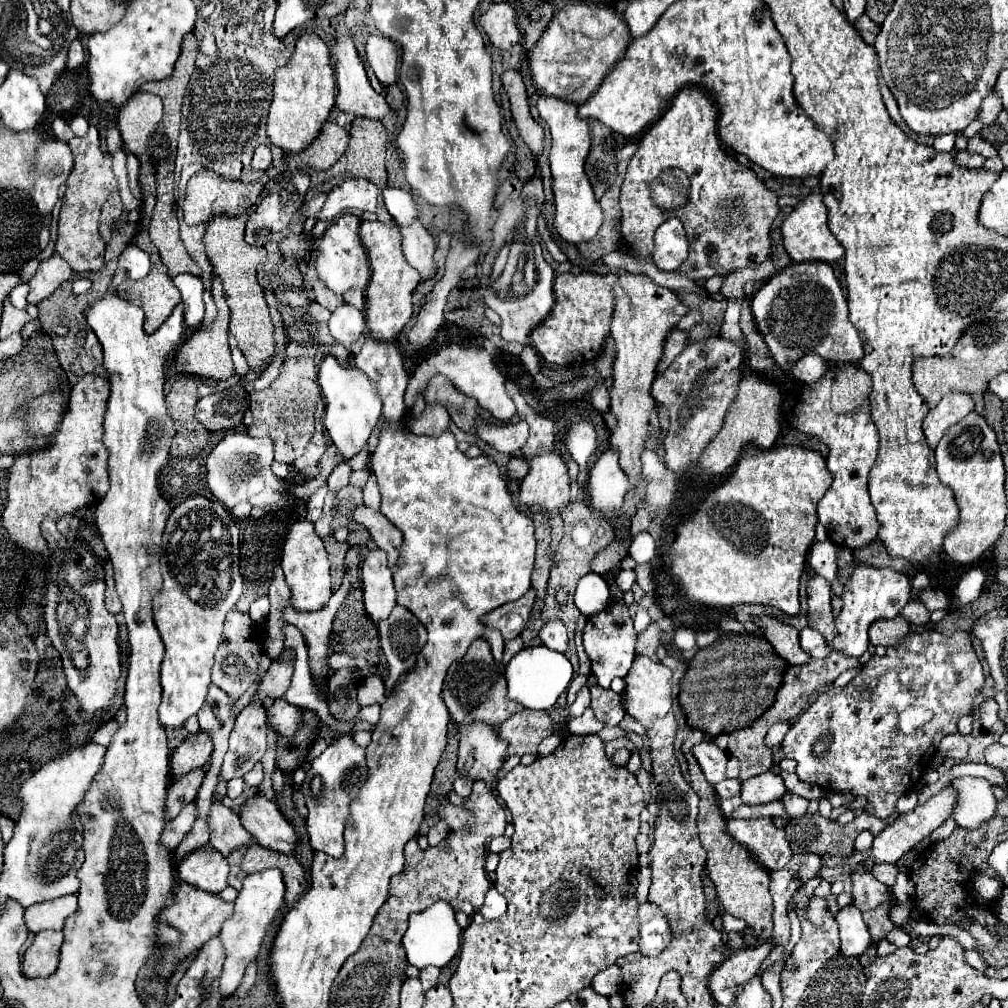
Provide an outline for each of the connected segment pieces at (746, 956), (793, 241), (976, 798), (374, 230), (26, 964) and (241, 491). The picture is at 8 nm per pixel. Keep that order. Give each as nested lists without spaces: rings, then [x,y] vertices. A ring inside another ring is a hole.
[[[763,943],[757,949],[737,949],[729,957],[725,957],[723,963],[719,963],[709,977],[713,999],[729,1007],[733,1003],[733,993],[737,991],[737,985],[741,985],[741,981],[753,979],[753,975],[759,973],[761,961],[769,955],[771,949],[771,943]]]
[[[811,193],[807,195],[797,207],[795,211],[785,219],[783,227],[781,227],[781,235],[783,235],[783,245],[789,253],[789,257],[793,261],[823,261],[823,263],[833,263],[837,259],[843,257],[843,247],[841,243],[835,239],[835,235],[829,231],[827,225],[827,207],[823,203],[823,195],[821,193]]]
[[[957,777],[951,781],[951,787],[957,789],[957,803],[951,817],[959,827],[975,829],[977,825],[993,817],[997,799],[987,779]]]
[[[361,221],[359,229],[361,243],[369,255],[369,269],[371,269],[371,281],[367,285],[365,297],[367,297],[367,327],[379,341],[391,341],[395,339],[401,329],[407,325],[413,313],[413,301],[411,295],[415,287],[419,285],[421,277],[417,269],[413,269],[401,251],[401,235],[397,227],[383,225],[381,221]]]
[[[41,931],[33,945],[25,951],[21,971],[25,977],[49,977],[59,965],[59,947],[63,931]]]
[[[231,433],[225,435],[207,457],[207,487],[211,495],[233,509],[241,501],[249,501],[253,507],[263,507],[267,511],[279,511],[291,507],[291,495],[287,493],[287,483],[277,479],[271,471],[273,443],[269,437],[251,437]]]

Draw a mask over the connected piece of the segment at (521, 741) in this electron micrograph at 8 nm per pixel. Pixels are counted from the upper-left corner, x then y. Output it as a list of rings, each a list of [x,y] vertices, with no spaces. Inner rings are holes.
[[[523,709],[513,713],[497,727],[497,735],[507,741],[505,757],[523,757],[523,755],[537,755],[539,743],[555,733],[555,723],[547,711],[529,711]]]

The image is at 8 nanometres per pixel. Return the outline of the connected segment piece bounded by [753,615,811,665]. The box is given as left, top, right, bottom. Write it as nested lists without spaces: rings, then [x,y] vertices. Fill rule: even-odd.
[[[759,615],[753,617],[753,621],[761,627],[765,639],[773,645],[775,653],[789,665],[805,665],[811,659],[809,653],[801,649],[799,631],[795,627],[781,623],[771,615]]]

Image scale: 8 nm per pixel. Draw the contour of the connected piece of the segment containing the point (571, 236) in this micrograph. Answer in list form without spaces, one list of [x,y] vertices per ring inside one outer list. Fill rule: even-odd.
[[[541,95],[537,101],[539,115],[547,121],[553,137],[549,151],[551,173],[553,173],[553,195],[555,195],[555,229],[567,243],[591,241],[603,225],[603,209],[593,195],[593,187],[585,173],[585,159],[591,147],[591,131],[587,119],[577,115],[577,105],[561,101],[557,97]]]

